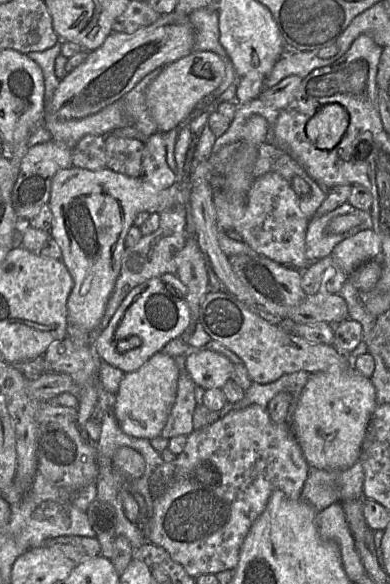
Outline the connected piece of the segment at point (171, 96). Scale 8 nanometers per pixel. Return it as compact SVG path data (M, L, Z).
M193 51L165 65L145 91L145 102L158 131L168 132L177 129L196 105L219 87L225 76L225 68L224 60L210 51Z

